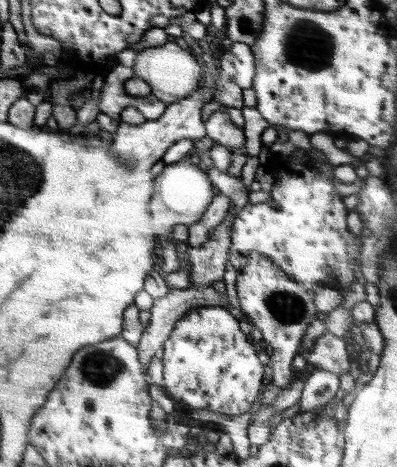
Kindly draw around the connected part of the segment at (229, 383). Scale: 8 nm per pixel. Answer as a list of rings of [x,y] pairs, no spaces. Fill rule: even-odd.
[[[223,306],[189,310],[162,345],[163,388],[173,400],[223,415],[248,412],[263,383],[263,361],[239,331],[239,321]]]

